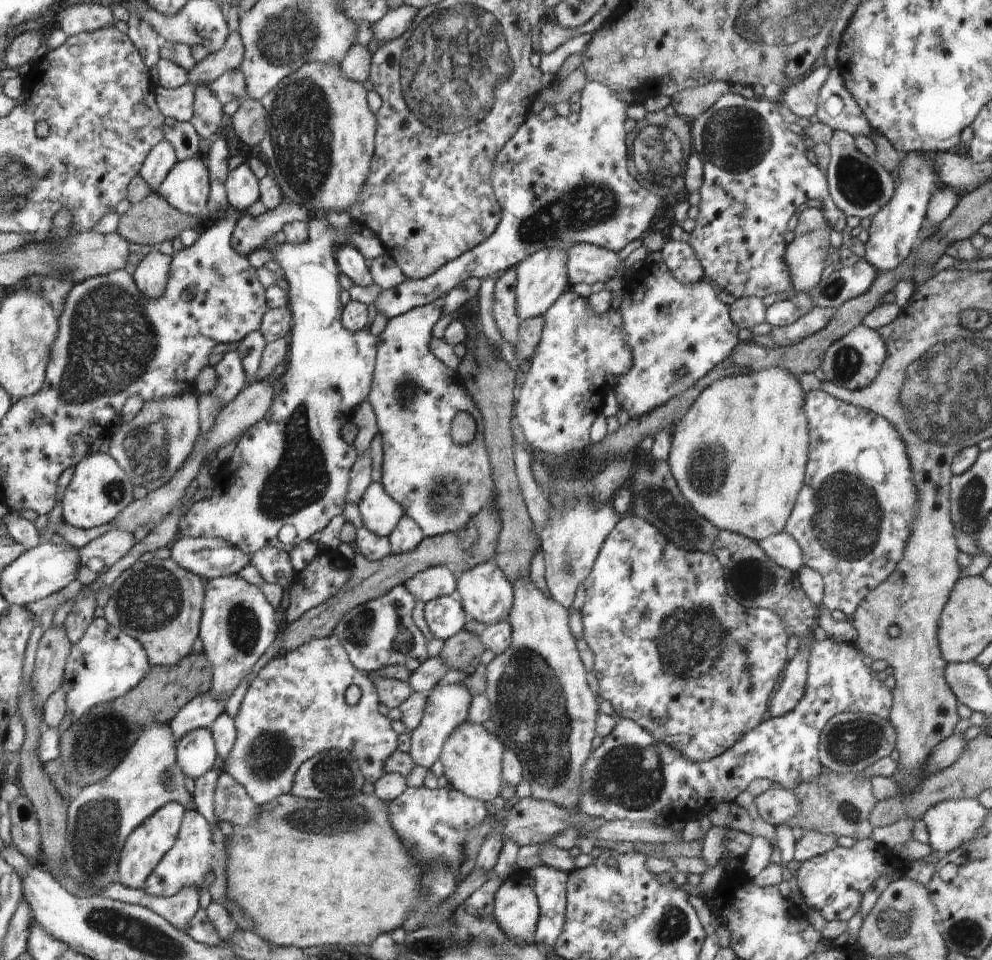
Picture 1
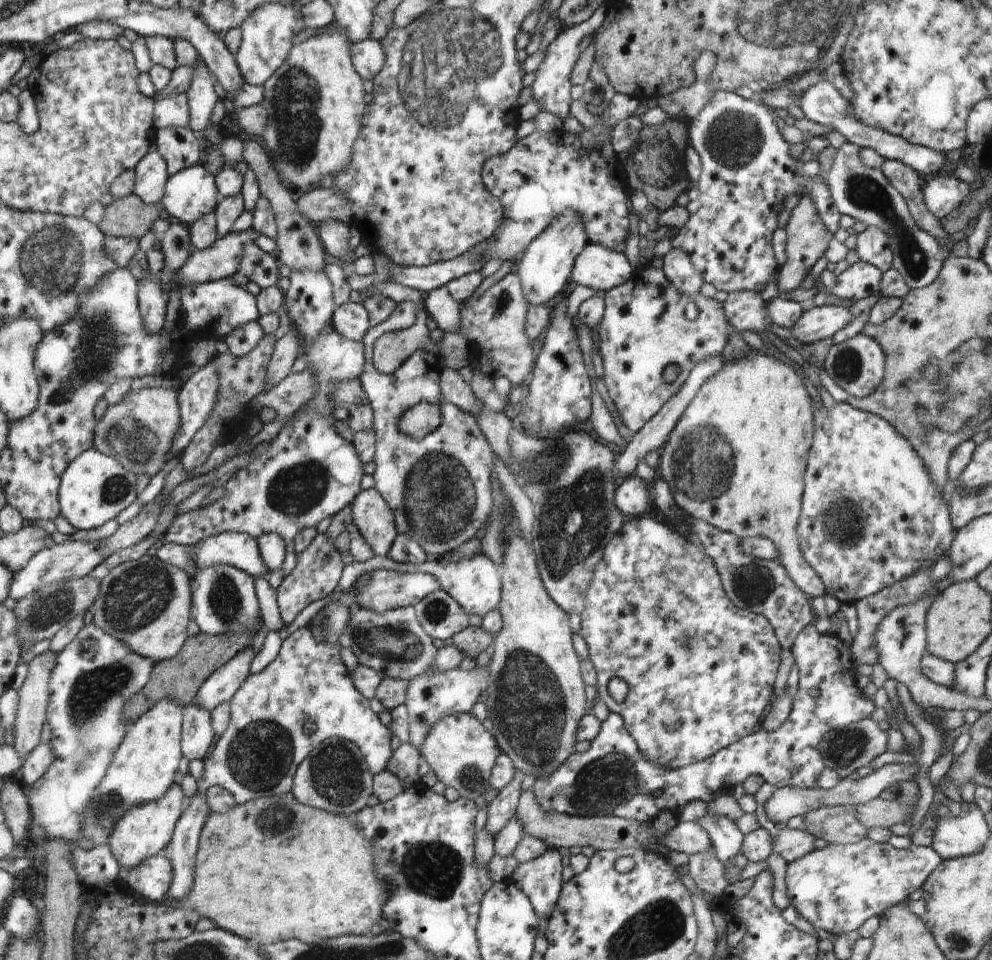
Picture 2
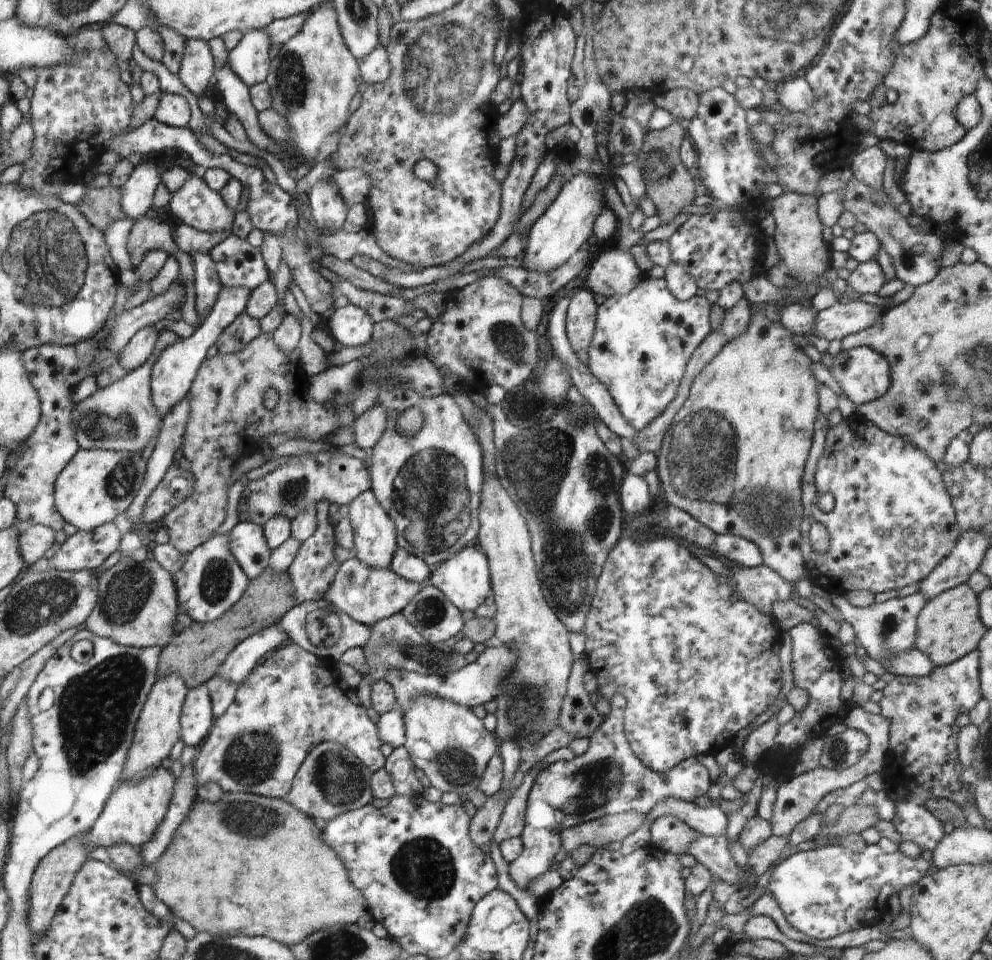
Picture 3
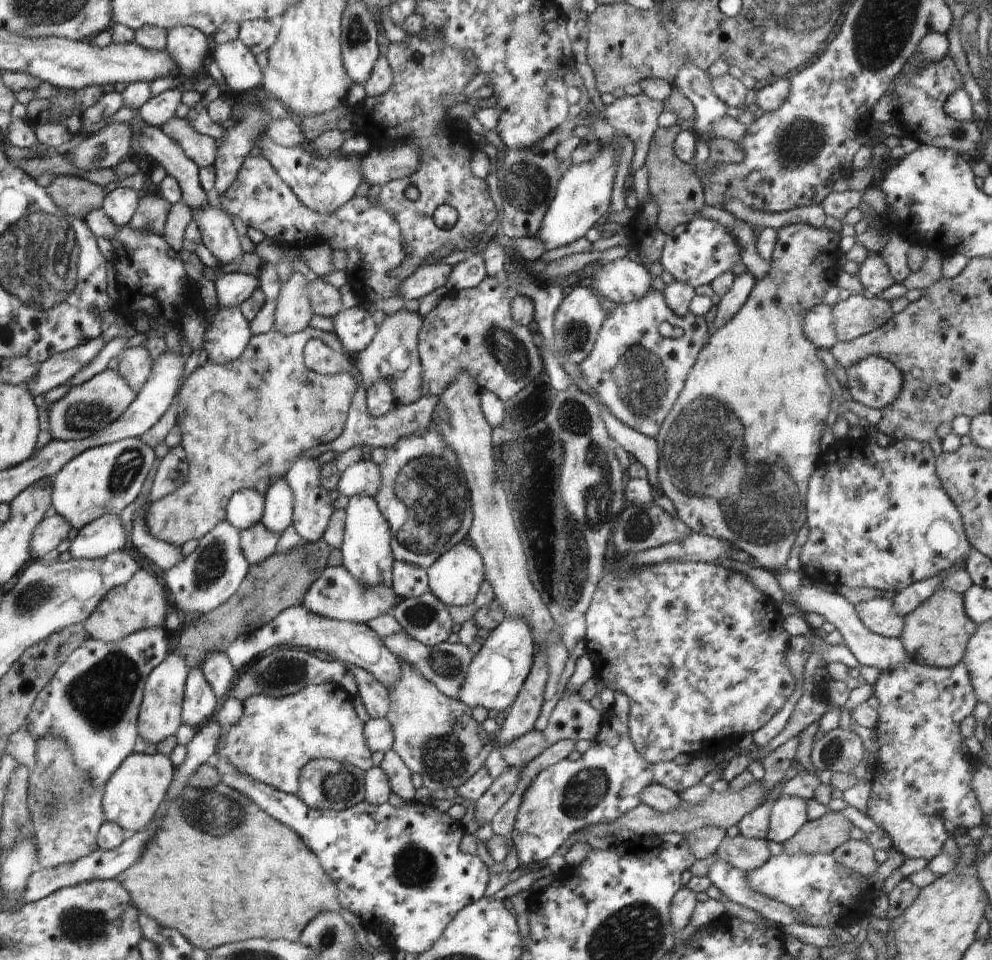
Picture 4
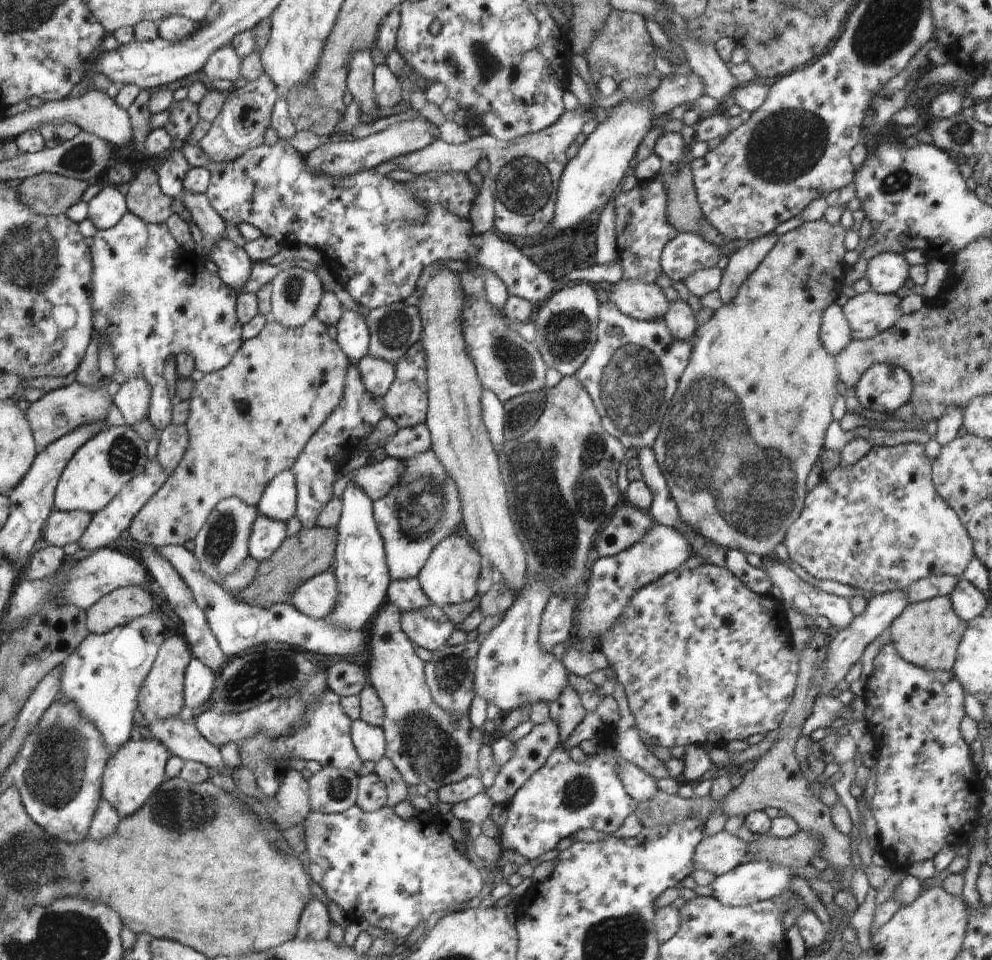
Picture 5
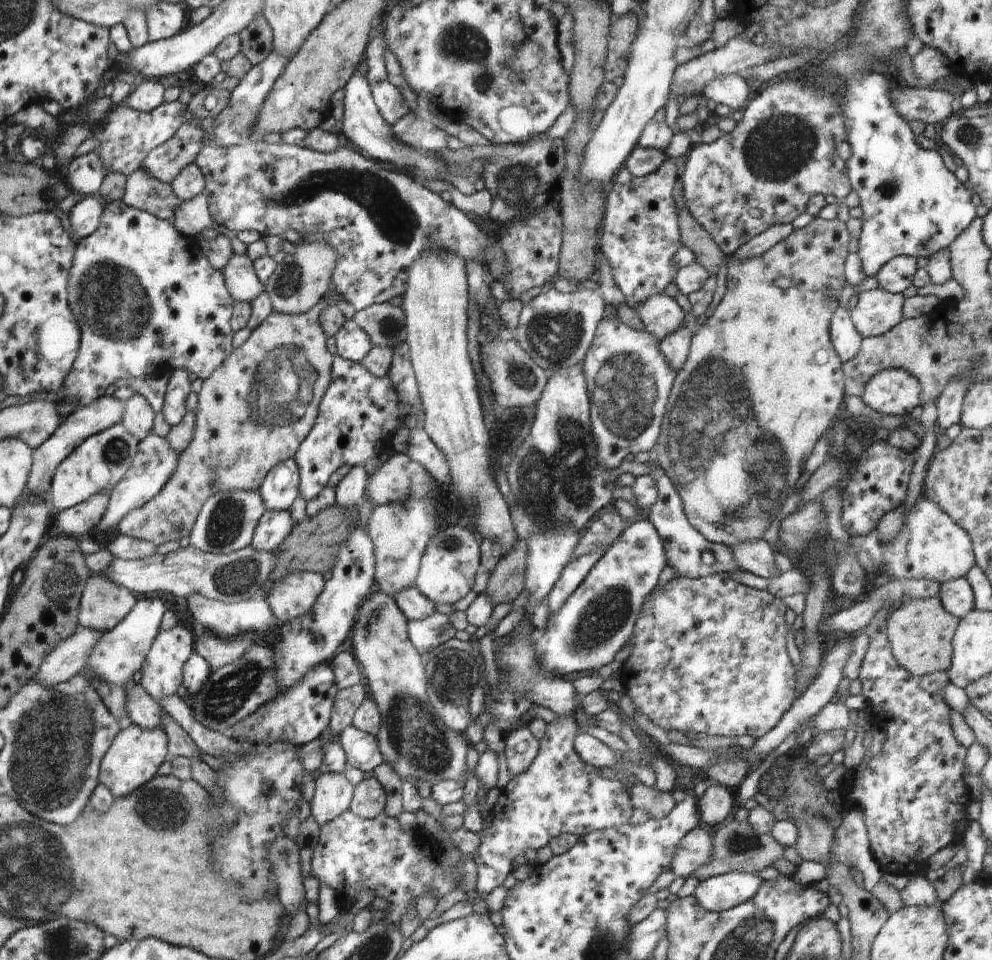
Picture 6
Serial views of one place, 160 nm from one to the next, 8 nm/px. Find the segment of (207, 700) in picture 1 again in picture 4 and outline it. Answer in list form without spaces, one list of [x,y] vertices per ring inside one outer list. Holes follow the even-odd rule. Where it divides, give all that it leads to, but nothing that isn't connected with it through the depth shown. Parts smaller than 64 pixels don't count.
[[[302,605],[291,606],[278,617],[274,617],[272,621],[265,622],[252,632],[242,634],[224,651],[229,661],[233,663],[233,667],[240,673],[246,669],[250,660],[254,660],[254,654],[264,652],[268,646],[275,649],[293,646],[295,649],[308,649],[314,653],[322,653],[333,661],[351,662],[373,674],[378,682],[387,688],[396,685],[401,680],[401,664],[398,658],[386,648],[384,639],[366,623],[321,617],[307,611]]]

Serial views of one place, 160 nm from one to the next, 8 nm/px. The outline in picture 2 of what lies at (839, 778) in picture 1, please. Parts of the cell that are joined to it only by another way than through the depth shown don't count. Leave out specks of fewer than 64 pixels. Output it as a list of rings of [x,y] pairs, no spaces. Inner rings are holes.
[[[855,805],[825,806],[804,815],[804,830],[814,838],[823,838],[829,844],[854,844],[867,836]]]

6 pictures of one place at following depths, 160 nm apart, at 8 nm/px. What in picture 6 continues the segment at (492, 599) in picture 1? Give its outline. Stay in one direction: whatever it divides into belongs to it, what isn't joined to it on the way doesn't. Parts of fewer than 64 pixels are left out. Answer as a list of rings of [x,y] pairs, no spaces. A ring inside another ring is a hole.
[[[451,525],[443,527],[428,544],[421,558],[420,574],[416,580],[417,589],[434,604],[454,604],[464,598],[476,584],[480,570],[480,539],[466,527]]]

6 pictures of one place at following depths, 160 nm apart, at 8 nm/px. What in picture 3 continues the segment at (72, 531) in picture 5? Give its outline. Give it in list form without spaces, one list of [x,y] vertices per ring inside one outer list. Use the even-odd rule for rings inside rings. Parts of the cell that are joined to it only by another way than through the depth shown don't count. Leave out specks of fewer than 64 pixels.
[[[31,525],[20,535],[21,554],[30,568],[36,561],[40,561],[48,548],[55,548],[55,530],[53,527]]]

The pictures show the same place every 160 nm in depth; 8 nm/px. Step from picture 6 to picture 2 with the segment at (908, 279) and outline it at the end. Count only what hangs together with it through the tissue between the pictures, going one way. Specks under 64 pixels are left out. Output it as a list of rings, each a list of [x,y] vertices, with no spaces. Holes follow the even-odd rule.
[[[858,261],[836,277],[832,295],[856,300],[877,295],[882,275],[883,272],[876,266]]]

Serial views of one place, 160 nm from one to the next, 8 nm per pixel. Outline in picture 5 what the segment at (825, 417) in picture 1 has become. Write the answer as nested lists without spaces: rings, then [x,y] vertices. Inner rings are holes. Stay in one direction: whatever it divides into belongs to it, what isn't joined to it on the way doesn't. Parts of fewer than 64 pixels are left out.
[[[904,443],[893,447],[873,446],[850,468],[835,467],[807,493],[801,514],[785,534],[782,543],[791,560],[818,580],[836,580],[874,595],[902,591],[930,575],[962,577],[975,556],[973,540],[958,515],[935,489],[931,464],[924,445]]]

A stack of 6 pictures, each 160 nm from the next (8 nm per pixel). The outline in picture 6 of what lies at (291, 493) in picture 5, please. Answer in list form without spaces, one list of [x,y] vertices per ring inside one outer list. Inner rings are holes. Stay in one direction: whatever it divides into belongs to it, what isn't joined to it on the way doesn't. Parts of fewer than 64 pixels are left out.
[[[289,458],[276,466],[266,476],[259,488],[265,505],[273,511],[289,510],[292,502],[298,498],[299,470],[294,458]]]

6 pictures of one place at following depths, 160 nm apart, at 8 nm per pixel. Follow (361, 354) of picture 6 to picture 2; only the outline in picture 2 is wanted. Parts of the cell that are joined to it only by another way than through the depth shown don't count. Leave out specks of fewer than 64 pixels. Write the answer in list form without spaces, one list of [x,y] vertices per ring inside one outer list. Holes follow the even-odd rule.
[[[351,301],[337,308],[333,316],[333,323],[334,330],[354,341],[362,341],[372,326],[369,321],[369,311],[365,309],[362,303]]]

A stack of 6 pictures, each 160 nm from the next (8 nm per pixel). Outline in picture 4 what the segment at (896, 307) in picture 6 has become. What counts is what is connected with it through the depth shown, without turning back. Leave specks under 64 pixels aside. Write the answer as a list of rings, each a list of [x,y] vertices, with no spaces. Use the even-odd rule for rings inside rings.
[[[865,294],[850,295],[846,300],[838,300],[833,306],[832,316],[838,341],[853,341],[859,336],[872,332],[875,328],[888,322],[895,312],[890,302],[882,298],[866,296]]]

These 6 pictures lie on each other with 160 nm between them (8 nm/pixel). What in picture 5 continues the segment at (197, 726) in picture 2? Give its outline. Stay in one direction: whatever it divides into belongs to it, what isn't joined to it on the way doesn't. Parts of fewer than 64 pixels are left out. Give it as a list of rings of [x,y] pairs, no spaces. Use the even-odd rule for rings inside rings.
[[[194,657],[190,661],[189,668],[186,669],[185,676],[185,697],[186,706],[190,708],[207,708],[210,698],[213,696],[213,690],[217,675],[209,666]]]

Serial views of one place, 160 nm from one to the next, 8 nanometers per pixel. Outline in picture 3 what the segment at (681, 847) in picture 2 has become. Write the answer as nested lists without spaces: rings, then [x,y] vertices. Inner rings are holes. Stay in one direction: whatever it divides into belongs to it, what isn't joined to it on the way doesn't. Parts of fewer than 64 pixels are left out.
[[[726,831],[715,837],[700,835],[690,845],[688,853],[698,863],[706,866],[712,880],[718,879],[737,886],[740,889],[738,898],[746,898],[754,892],[758,878],[748,865],[743,867],[734,861],[729,851]]]

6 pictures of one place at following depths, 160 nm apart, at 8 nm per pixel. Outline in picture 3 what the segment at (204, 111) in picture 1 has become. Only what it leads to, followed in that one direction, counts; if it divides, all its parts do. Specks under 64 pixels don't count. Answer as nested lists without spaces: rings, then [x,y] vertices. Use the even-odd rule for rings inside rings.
[[[186,38],[184,54],[179,66],[179,79],[195,94],[197,100],[204,91],[214,70],[214,59],[210,53],[208,42],[202,39]]]

